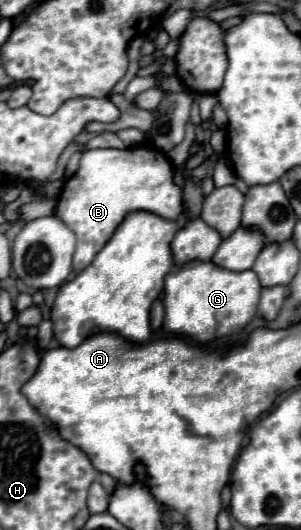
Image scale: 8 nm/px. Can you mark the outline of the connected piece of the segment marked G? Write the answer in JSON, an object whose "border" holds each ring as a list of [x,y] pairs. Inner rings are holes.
{"border":[[[190,260],[178,270],[166,274],[164,288],[164,328],[176,334],[190,336],[198,342],[210,342],[244,328],[256,314],[260,300],[260,280],[252,270],[232,272],[214,262]]]}

